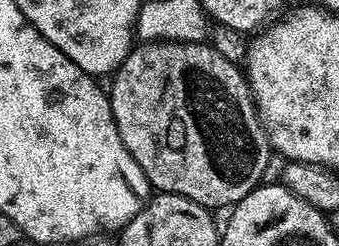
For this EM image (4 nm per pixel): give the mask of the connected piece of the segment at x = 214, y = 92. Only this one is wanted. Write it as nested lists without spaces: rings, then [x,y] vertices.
[[[148,40],[146,43],[139,44],[136,44],[131,52],[128,53],[125,60],[119,64],[119,68],[115,70],[113,76],[110,78],[110,81],[112,80],[111,85],[109,84],[113,119],[117,123],[117,131],[129,151],[129,155],[133,157],[137,163],[137,167],[141,167],[141,171],[147,177],[152,190],[159,193],[181,195],[185,199],[195,201],[198,205],[208,207],[216,207],[215,205],[224,205],[224,207],[227,207],[234,202],[240,201],[249,192],[247,176],[254,171],[255,164],[265,164],[267,153],[269,154],[267,134],[260,122],[255,103],[251,100],[251,89],[247,86],[244,72],[240,69],[240,66],[238,69],[229,58],[222,57],[215,49],[210,49],[207,43],[200,43],[198,41]]]

